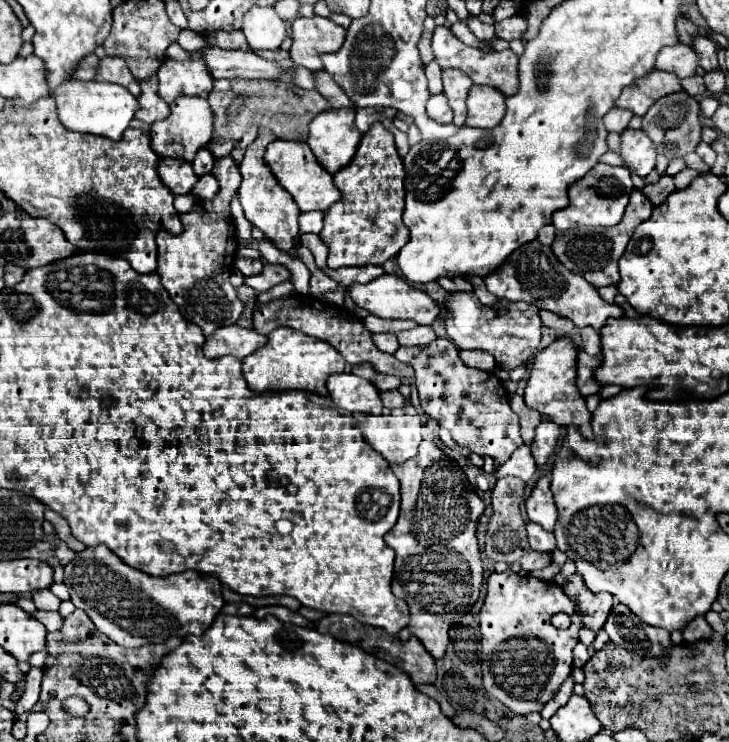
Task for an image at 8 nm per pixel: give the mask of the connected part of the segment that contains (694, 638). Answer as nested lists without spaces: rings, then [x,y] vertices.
[[[697,616],[695,620],[689,622],[689,626],[683,632],[685,642],[699,642],[699,640],[709,640],[713,636],[711,626],[707,624],[707,620],[703,616]]]

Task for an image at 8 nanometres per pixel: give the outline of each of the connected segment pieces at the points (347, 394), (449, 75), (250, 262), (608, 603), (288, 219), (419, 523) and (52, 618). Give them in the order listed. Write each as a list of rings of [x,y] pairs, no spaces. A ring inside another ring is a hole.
[[[343,372],[327,378],[327,390],[331,400],[349,412],[361,414],[381,414],[383,404],[379,398],[379,390],[365,378]]]
[[[447,68],[443,70],[443,94],[449,98],[449,106],[455,112],[455,126],[463,126],[465,124],[465,116],[467,116],[467,108],[465,108],[465,100],[467,100],[467,92],[471,88],[471,78],[457,70],[457,68]]]
[[[237,258],[235,270],[239,270],[243,276],[255,276],[257,272],[263,270],[263,264],[261,260],[253,260],[253,258]]]
[[[573,574],[567,580],[565,586],[567,596],[575,602],[575,610],[581,618],[581,622],[585,624],[585,628],[599,632],[607,620],[607,616],[613,610],[613,596],[609,596],[609,592],[591,592],[587,590],[581,574]]]
[[[259,128],[259,134],[255,138],[253,144],[249,144],[243,162],[239,164],[241,174],[243,174],[243,182],[239,188],[239,200],[245,212],[245,218],[259,228],[273,244],[275,248],[287,252],[289,248],[295,246],[295,236],[299,234],[299,224],[297,218],[301,212],[297,212],[297,204],[293,204],[293,200],[289,200],[289,192],[285,192],[285,188],[281,188],[277,184],[277,180],[273,178],[273,172],[267,168],[265,164],[265,148],[269,142],[273,142],[277,136],[269,130],[269,128]]]
[[[429,440],[421,442],[419,454],[413,460],[391,464],[391,470],[401,482],[401,514],[393,530],[385,536],[385,544],[395,550],[393,594],[403,598],[411,612],[411,622],[399,632],[399,638],[409,640],[415,636],[435,660],[441,660],[449,644],[449,628],[461,622],[481,594],[483,562],[477,542],[477,522],[485,510],[485,502],[477,496],[461,466]]]
[[[37,610],[37,612],[33,612],[31,616],[33,616],[35,620],[39,620],[49,632],[55,632],[55,630],[61,628],[61,624],[63,624],[63,618],[61,618],[59,612],[41,612],[41,610]]]

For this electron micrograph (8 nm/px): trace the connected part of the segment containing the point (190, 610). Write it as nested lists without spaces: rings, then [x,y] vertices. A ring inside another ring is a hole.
[[[105,546],[91,548],[89,554],[89,560],[73,560],[65,566],[65,584],[69,586],[71,602],[87,612],[99,632],[121,646],[135,648],[161,644],[169,638],[185,638],[187,634],[203,634],[225,604],[217,576],[187,570],[169,578],[153,578],[129,568]]]

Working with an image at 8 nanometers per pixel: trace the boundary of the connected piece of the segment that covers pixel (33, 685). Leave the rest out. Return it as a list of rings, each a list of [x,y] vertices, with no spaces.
[[[31,668],[31,670],[27,672],[27,676],[25,676],[25,694],[23,694],[23,698],[17,702],[17,706],[15,706],[15,714],[17,714],[17,716],[21,716],[23,712],[29,712],[29,710],[35,706],[35,702],[39,700],[41,676],[43,676],[41,668]]]

